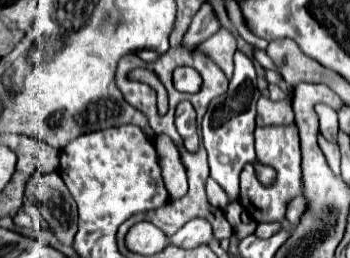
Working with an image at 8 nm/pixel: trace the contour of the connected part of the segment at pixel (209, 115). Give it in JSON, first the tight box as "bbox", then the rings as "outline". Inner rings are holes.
{"bbox":[203,52,272,200],"outline":[[[237,52],[235,72],[229,82],[229,90],[223,96],[213,98],[203,116],[203,146],[209,154],[211,178],[223,186],[223,190],[229,194],[231,200],[239,198],[239,172],[247,163],[254,165],[261,183],[264,185],[272,183],[272,179],[269,179],[271,172],[257,161],[254,148],[255,104],[259,96],[261,94],[257,88],[257,74],[255,74],[253,60],[243,52]]]}

